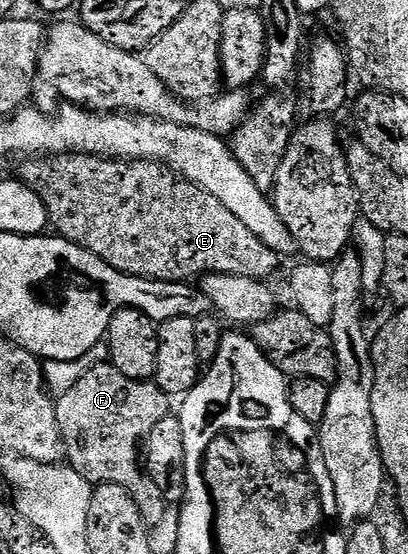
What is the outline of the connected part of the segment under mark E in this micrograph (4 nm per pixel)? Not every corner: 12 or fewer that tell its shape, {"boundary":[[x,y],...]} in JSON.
{"boundary":[[31,158],[50,227],[127,276],[280,257],[153,160]]}

